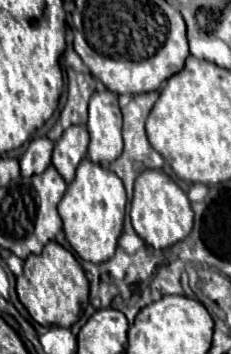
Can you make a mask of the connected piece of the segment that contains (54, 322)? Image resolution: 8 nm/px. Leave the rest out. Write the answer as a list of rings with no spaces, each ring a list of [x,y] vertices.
[[[48,242],[40,254],[24,260],[23,274],[16,280],[16,292],[28,314],[40,326],[70,328],[88,304],[88,280],[78,260],[56,242]]]

